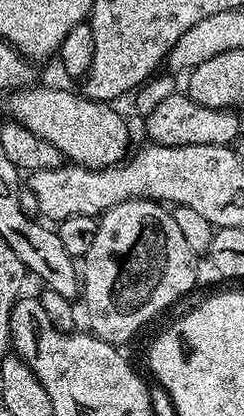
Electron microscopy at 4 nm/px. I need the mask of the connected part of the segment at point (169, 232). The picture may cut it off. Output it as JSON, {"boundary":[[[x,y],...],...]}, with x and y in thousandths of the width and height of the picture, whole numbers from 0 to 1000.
{"boundary":[[[574,478],[480,488],[402,524],[398,567],[332,627],[332,724],[357,731],[357,762],[385,808],[504,834],[570,800],[582,781],[652,762],[713,724],[734,724],[799,685],[803,611],[775,603],[775,584],[742,567],[713,519],[643,483]]]}

